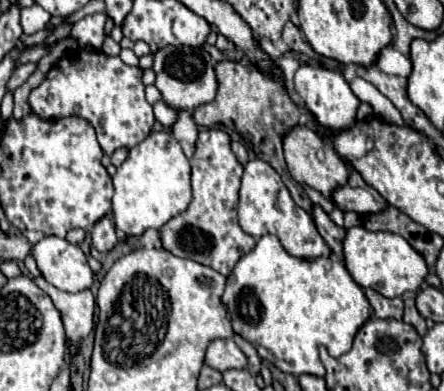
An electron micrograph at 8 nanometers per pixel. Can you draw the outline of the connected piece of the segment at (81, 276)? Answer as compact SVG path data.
M45 236L35 244L33 258L43 272L43 278L59 290L81 292L93 286L95 276L87 264L87 256L65 238Z

